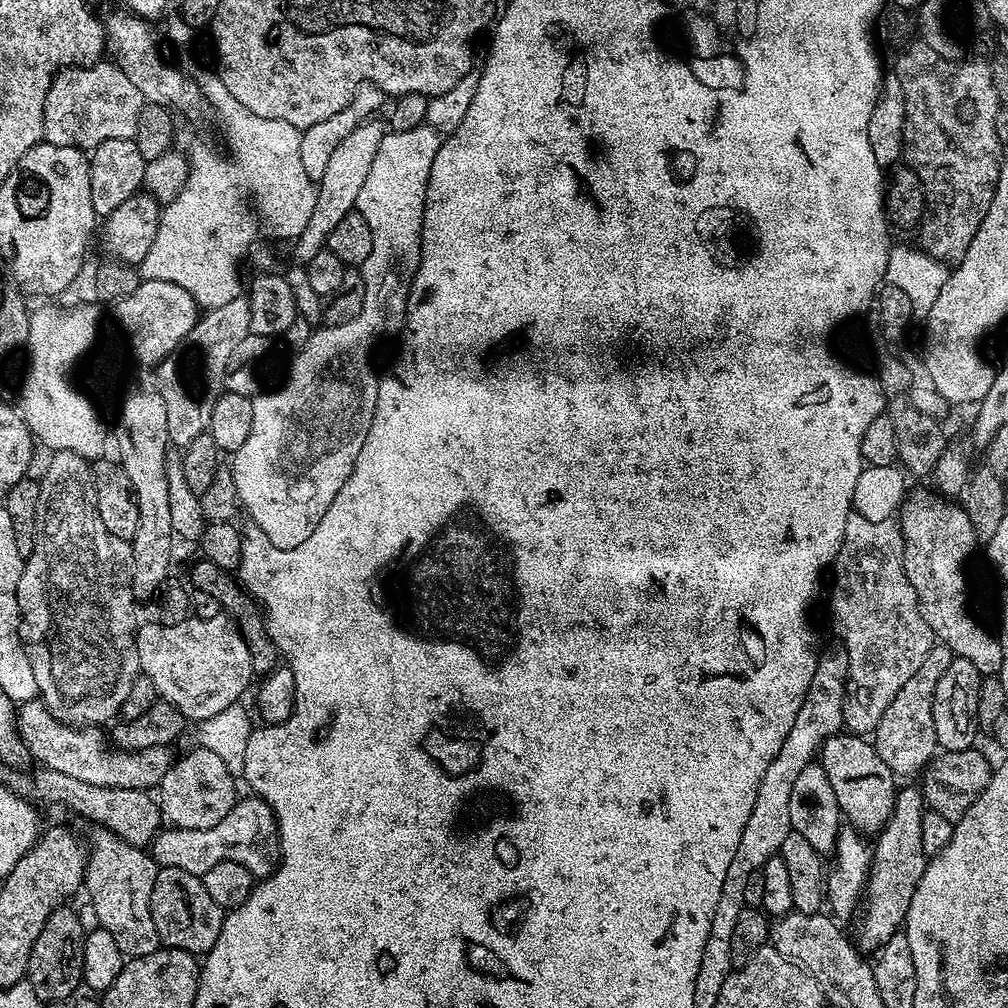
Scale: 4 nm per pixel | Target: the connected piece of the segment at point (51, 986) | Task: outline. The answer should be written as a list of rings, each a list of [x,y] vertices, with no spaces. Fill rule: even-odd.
[[[70,906],[55,908],[50,917],[46,918],[27,962],[28,983],[35,990],[35,996],[49,1004],[66,999],[76,988],[79,989],[83,979],[81,964],[86,927],[84,928],[81,918],[68,907]]]

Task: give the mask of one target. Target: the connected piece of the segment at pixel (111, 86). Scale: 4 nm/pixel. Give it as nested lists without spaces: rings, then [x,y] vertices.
[[[111,62],[86,64],[82,68],[61,68],[53,76],[46,94],[43,143],[91,150],[102,142],[110,142],[110,138],[133,139],[138,130],[138,114],[144,109],[145,103],[138,86],[134,86],[134,82],[130,82],[130,78],[126,78],[126,74],[122,74],[122,70]]]

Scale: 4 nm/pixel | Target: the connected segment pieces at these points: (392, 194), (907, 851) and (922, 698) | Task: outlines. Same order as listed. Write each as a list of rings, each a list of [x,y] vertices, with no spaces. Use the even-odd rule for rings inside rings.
[[[425,124],[415,127],[414,130],[385,133],[356,204],[424,204],[430,166],[436,157],[432,153],[434,133]]]
[[[901,787],[896,794],[892,816],[874,840],[872,866],[868,870],[868,882],[864,885],[862,911],[859,913],[860,925],[854,934],[859,951],[864,954],[875,953],[883,948],[897,930],[903,929],[904,919],[910,910],[910,898],[922,882],[930,857],[922,850],[922,818],[926,811],[924,793],[919,787]]]
[[[933,643],[930,654],[926,654],[922,666],[910,674],[910,682],[894,694],[894,702],[886,706],[886,714],[882,714],[882,722],[878,722],[874,733],[874,743],[878,758],[886,762],[888,769],[897,777],[912,776],[923,773],[932,763],[938,752],[936,735],[934,734],[934,690],[938,690],[938,681],[953,660],[952,651],[945,644]]]

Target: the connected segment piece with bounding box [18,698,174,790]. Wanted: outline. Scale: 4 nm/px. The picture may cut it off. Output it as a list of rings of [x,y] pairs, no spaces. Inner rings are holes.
[[[39,698],[23,701],[19,705],[18,723],[20,737],[26,742],[31,759],[37,760],[37,765],[95,786],[155,789],[174,759],[167,747],[124,751],[110,746],[99,727],[64,724],[44,707],[44,701]]]

